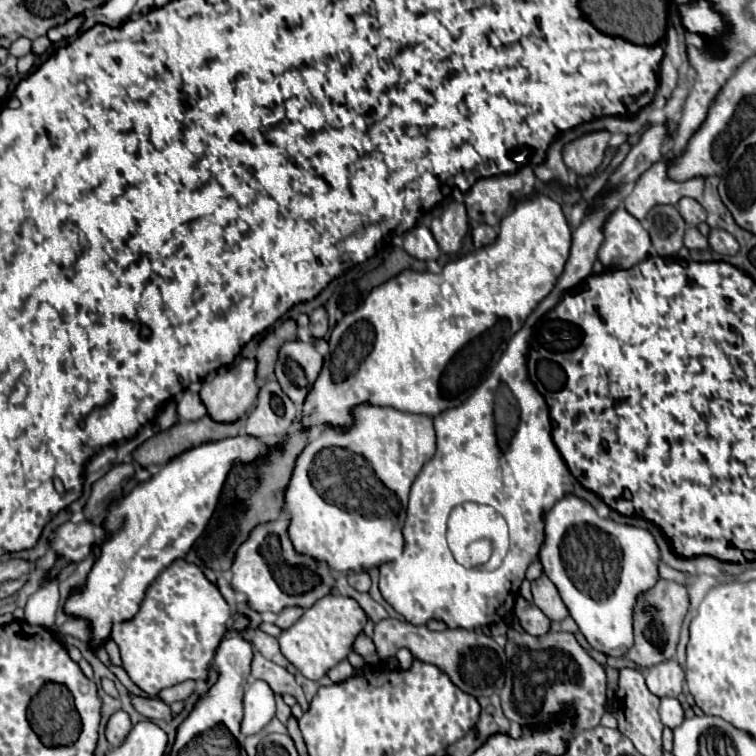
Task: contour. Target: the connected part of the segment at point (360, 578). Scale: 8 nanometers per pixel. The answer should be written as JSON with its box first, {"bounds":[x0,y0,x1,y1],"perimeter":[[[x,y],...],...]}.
{"bounds":[347,573,371,591],"perimeter":[[[347,573],[347,581],[357,591],[369,591],[371,587],[371,579],[367,573]]]}

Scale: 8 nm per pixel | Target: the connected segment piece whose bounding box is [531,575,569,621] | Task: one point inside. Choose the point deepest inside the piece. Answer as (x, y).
(545, 597)

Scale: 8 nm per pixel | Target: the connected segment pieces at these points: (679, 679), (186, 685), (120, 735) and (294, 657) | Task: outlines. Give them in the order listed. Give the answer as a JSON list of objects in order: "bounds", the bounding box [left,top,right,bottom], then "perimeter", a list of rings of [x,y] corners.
[{"bounds":[645,659,685,697],"perimeter":[[[669,659],[653,665],[645,677],[645,683],[657,697],[677,697],[683,691],[685,671],[677,661]]]},{"bounds":[157,681,195,703],"perimeter":[[[183,681],[183,683],[177,683],[173,687],[161,689],[157,693],[157,697],[165,703],[173,703],[173,701],[185,701],[193,691],[195,691],[195,681]]]},{"bounds":[105,711,131,747],"perimeter":[[[115,711],[105,727],[105,737],[109,741],[111,747],[119,747],[119,743],[123,743],[123,739],[127,737],[127,731],[131,731],[131,721],[129,715],[125,711]]]},{"bounds":[277,595,367,679],"perimeter":[[[325,595],[313,607],[305,609],[305,613],[295,625],[283,629],[277,641],[285,659],[291,665],[295,665],[303,677],[321,679],[323,675],[327,675],[331,667],[335,667],[349,655],[351,643],[355,635],[363,631],[365,623],[367,623],[365,611],[357,605],[357,601],[343,595]]]}]

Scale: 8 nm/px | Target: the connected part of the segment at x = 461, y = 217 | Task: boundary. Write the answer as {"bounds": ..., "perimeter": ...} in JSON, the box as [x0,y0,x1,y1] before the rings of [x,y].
{"bounds":[430,201,469,253],"perimeter":[[[456,201],[450,202],[449,207],[440,216],[435,217],[430,225],[435,241],[445,253],[457,253],[461,249],[467,229],[469,229],[469,217],[465,205]]]}

